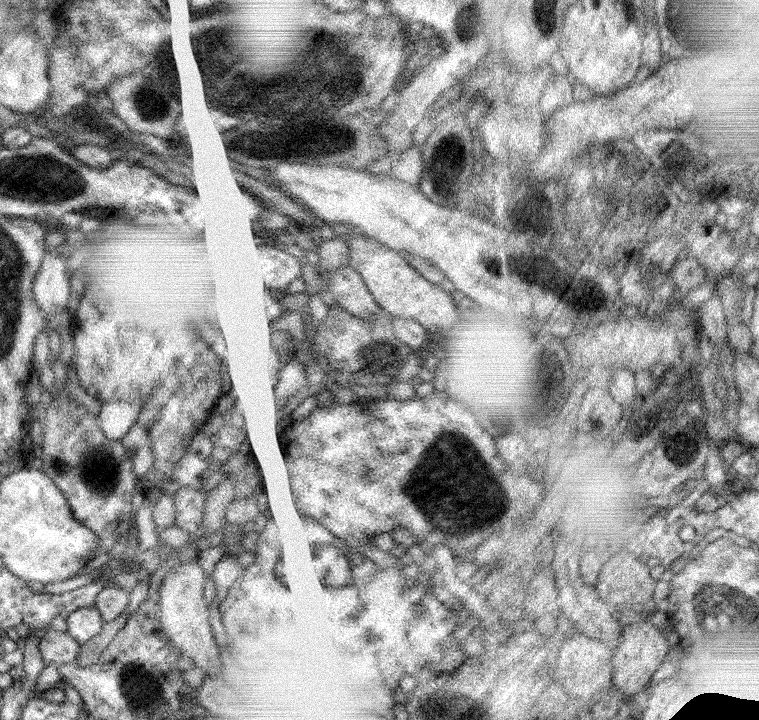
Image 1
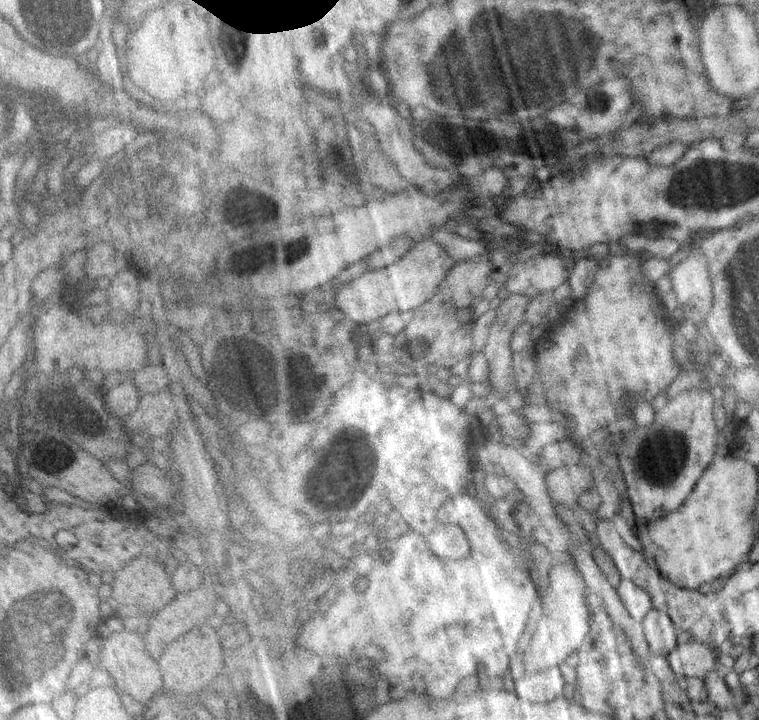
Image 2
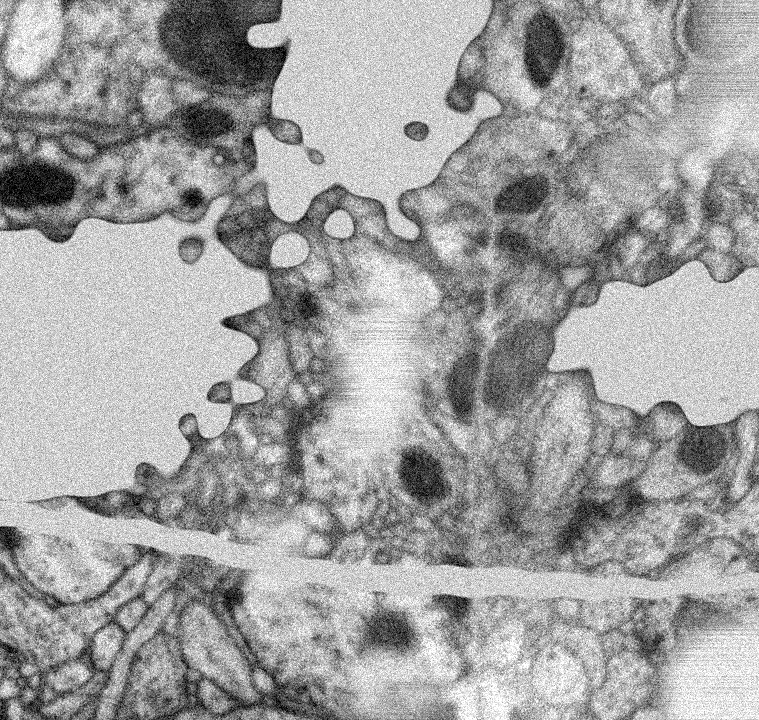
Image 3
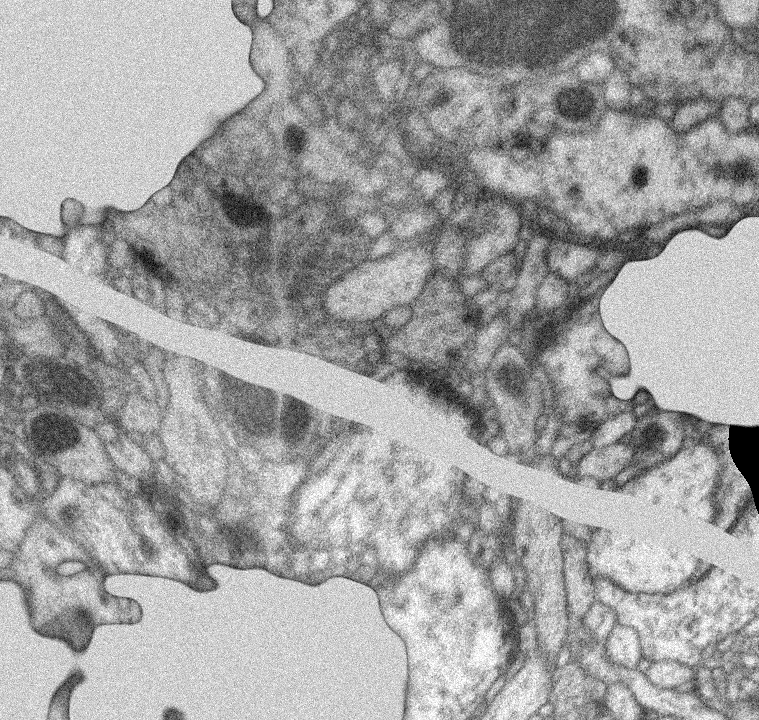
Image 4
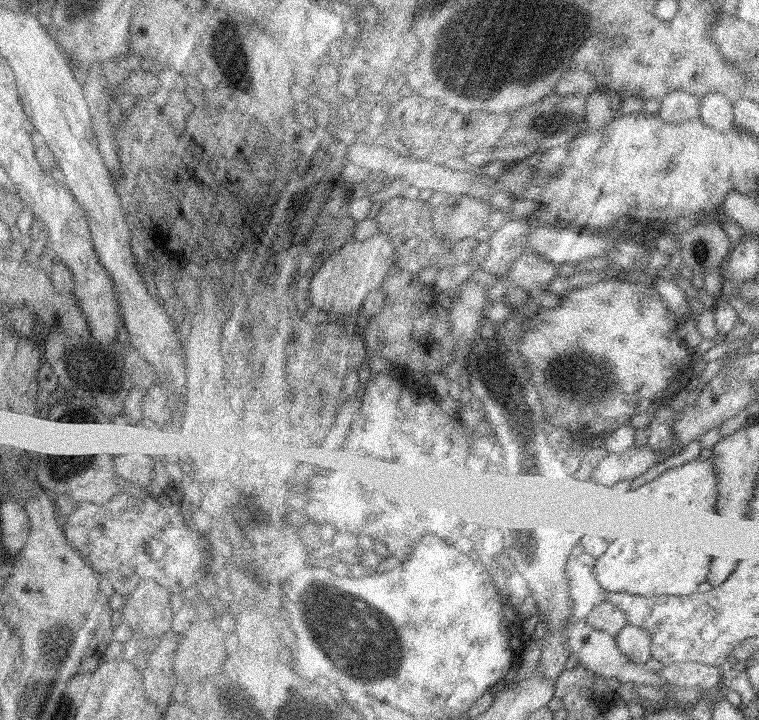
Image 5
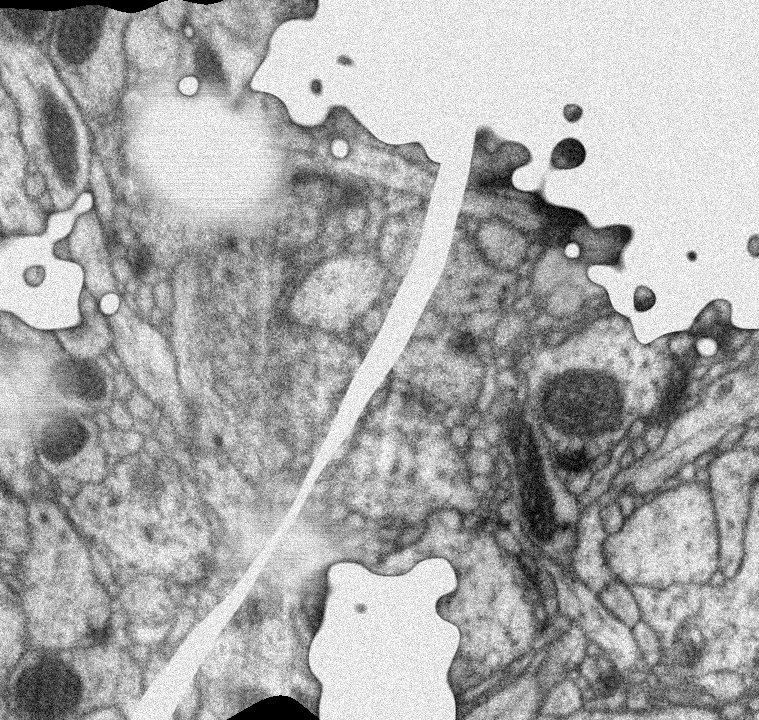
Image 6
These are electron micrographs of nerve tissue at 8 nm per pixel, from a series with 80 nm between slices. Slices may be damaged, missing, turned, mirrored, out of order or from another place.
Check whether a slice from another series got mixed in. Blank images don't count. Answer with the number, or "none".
none

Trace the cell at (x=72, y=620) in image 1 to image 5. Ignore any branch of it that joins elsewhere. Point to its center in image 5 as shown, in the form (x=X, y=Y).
(x=638, y=642)

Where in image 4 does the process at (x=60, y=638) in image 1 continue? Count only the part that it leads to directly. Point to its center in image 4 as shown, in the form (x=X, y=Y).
(x=668, y=675)

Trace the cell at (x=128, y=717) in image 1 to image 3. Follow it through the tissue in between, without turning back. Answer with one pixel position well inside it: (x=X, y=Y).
(x=155, y=688)

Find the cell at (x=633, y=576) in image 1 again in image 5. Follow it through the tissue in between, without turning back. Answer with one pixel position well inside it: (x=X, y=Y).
(x=145, y=605)

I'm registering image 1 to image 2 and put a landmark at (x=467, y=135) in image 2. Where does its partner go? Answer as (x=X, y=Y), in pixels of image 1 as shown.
(x=323, y=135)

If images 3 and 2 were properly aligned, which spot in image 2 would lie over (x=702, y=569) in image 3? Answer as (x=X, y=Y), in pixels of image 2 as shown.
(x=50, y=569)

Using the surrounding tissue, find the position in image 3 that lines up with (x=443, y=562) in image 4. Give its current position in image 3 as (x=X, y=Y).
(x=313, y=515)

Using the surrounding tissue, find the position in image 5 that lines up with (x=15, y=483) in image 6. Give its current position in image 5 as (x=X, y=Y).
(x=20, y=504)

